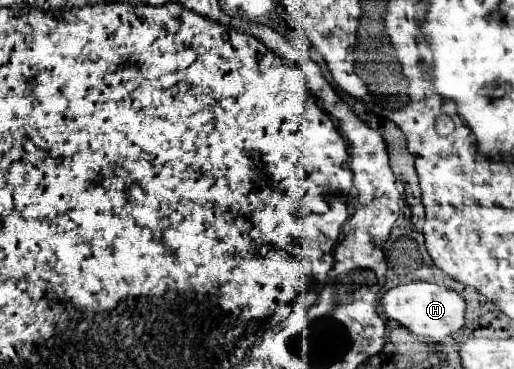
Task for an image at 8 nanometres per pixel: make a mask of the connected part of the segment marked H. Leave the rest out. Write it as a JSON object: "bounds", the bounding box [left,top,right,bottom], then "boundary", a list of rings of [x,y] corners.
{"bounds":[381,281,467,341],"boundary":[[[419,281],[419,283],[397,285],[383,295],[381,305],[389,319],[399,321],[403,327],[407,327],[415,335],[423,335],[423,337],[429,337],[435,341],[441,341],[443,337],[459,331],[465,325],[467,301],[459,293],[455,293],[443,285],[435,285],[435,283]]]}

